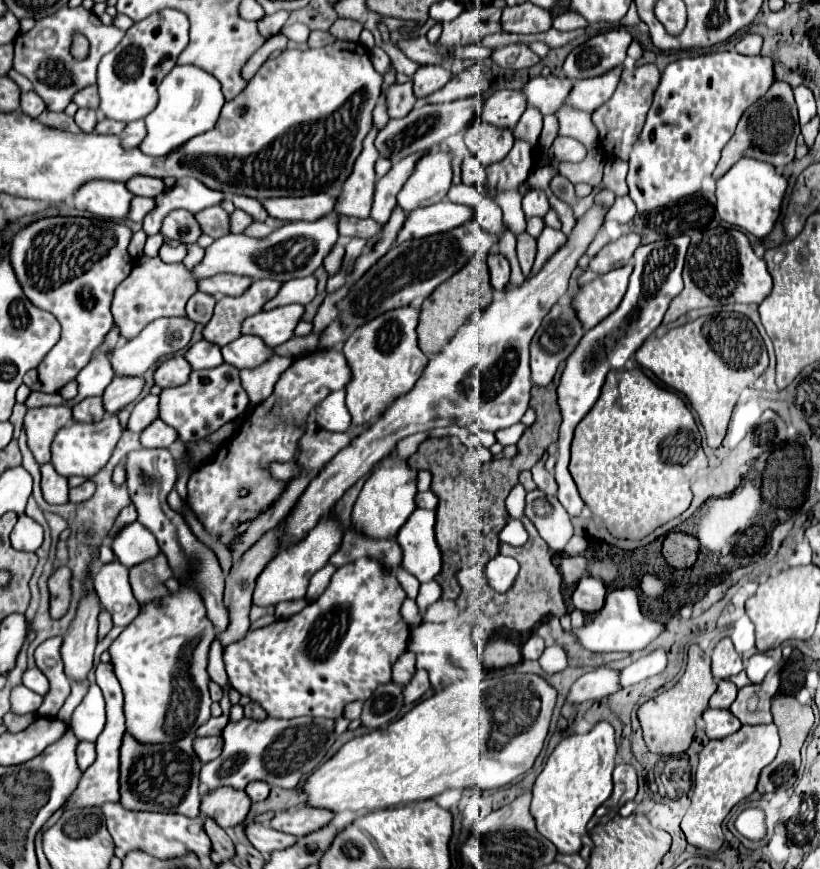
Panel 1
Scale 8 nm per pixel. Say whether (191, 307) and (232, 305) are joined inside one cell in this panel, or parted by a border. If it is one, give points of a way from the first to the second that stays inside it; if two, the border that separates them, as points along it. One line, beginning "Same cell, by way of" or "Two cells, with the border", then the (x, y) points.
Two cells, with the border (204, 325), (208, 324), (208, 322), (210, 322), (210, 320), (212, 319), (217, 299)

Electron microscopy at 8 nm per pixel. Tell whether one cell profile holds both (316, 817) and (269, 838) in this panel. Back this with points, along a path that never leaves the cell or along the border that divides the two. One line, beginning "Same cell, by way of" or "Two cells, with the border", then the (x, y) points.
Two cells, with the border (268, 824), (272, 828), (274, 828), (274, 830), (279, 830), (280, 832), (285, 832), (286, 834), (291, 834), (292, 836), (297, 837)

